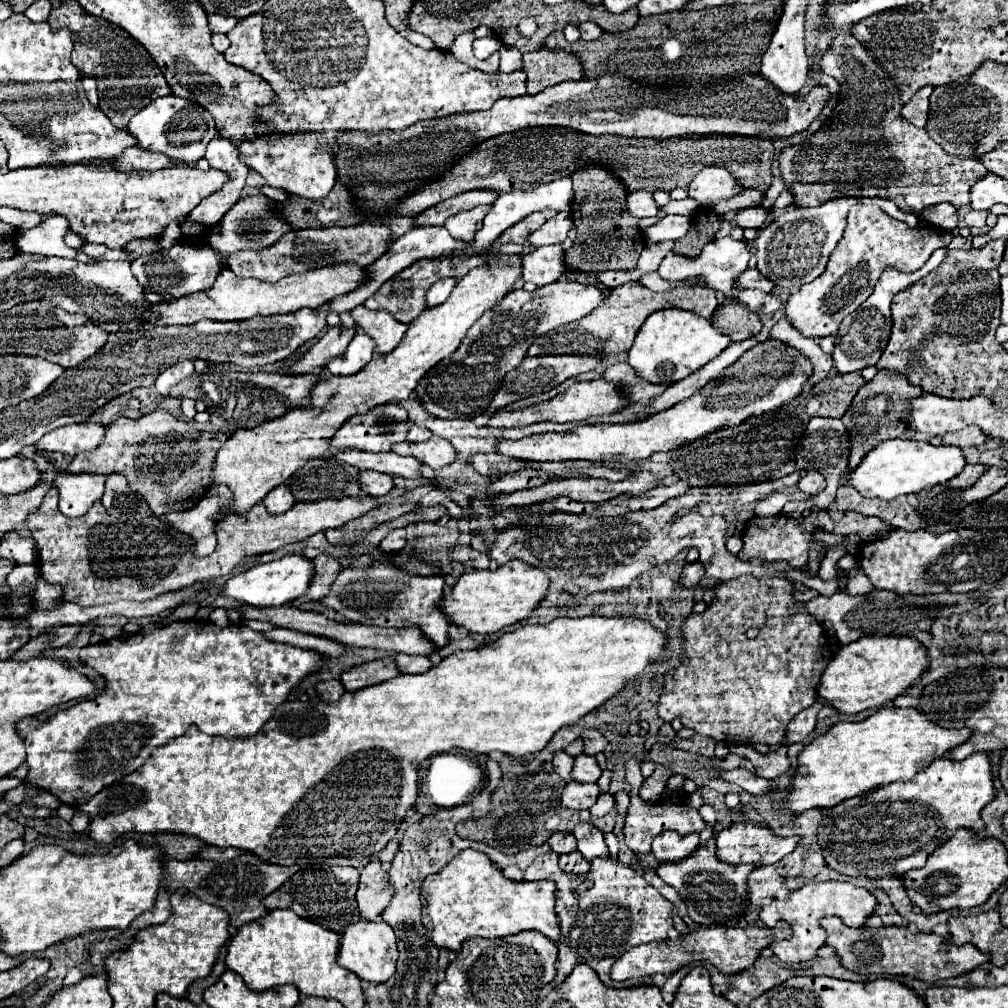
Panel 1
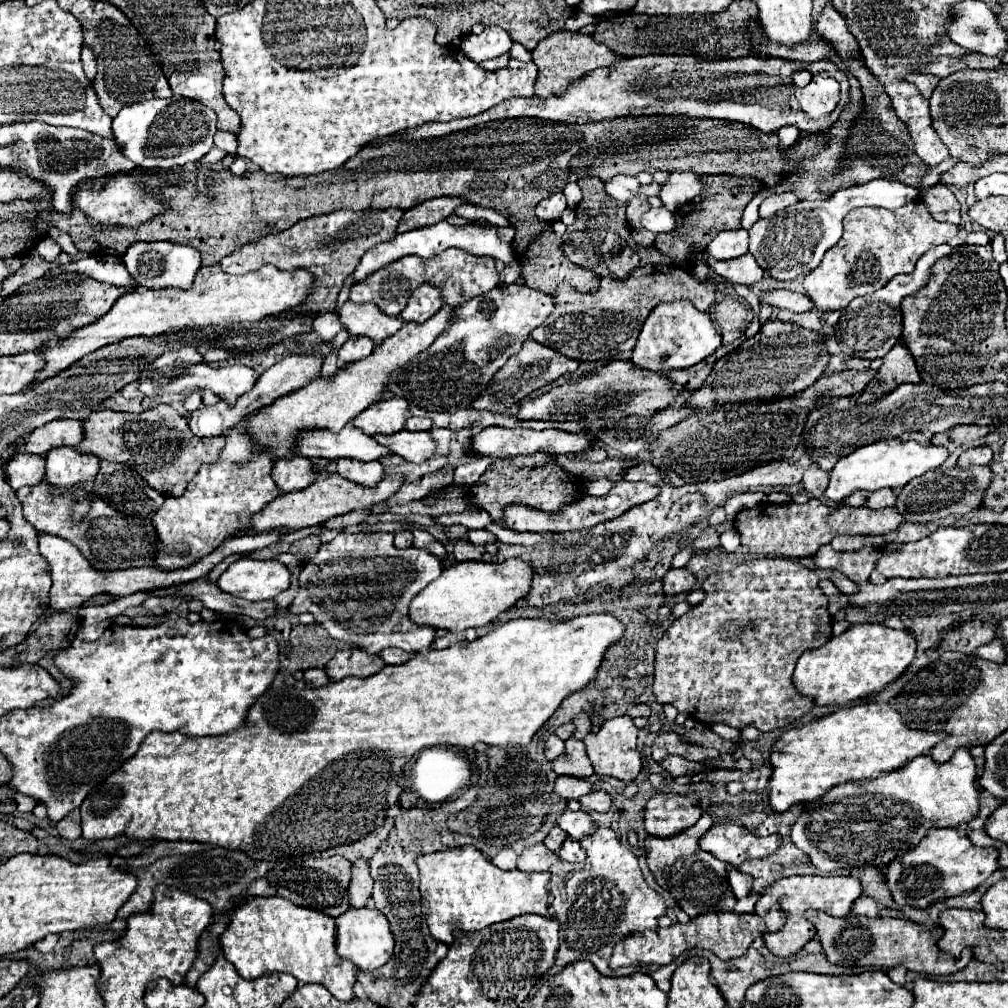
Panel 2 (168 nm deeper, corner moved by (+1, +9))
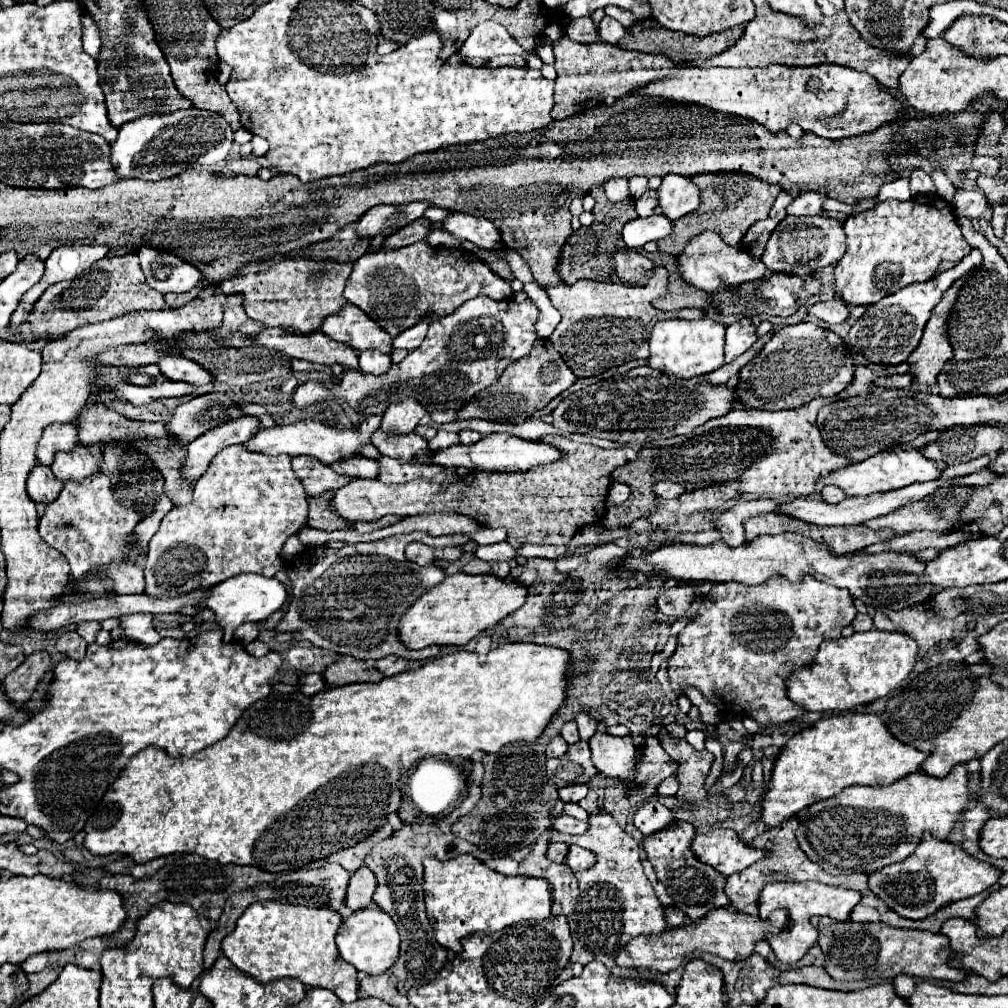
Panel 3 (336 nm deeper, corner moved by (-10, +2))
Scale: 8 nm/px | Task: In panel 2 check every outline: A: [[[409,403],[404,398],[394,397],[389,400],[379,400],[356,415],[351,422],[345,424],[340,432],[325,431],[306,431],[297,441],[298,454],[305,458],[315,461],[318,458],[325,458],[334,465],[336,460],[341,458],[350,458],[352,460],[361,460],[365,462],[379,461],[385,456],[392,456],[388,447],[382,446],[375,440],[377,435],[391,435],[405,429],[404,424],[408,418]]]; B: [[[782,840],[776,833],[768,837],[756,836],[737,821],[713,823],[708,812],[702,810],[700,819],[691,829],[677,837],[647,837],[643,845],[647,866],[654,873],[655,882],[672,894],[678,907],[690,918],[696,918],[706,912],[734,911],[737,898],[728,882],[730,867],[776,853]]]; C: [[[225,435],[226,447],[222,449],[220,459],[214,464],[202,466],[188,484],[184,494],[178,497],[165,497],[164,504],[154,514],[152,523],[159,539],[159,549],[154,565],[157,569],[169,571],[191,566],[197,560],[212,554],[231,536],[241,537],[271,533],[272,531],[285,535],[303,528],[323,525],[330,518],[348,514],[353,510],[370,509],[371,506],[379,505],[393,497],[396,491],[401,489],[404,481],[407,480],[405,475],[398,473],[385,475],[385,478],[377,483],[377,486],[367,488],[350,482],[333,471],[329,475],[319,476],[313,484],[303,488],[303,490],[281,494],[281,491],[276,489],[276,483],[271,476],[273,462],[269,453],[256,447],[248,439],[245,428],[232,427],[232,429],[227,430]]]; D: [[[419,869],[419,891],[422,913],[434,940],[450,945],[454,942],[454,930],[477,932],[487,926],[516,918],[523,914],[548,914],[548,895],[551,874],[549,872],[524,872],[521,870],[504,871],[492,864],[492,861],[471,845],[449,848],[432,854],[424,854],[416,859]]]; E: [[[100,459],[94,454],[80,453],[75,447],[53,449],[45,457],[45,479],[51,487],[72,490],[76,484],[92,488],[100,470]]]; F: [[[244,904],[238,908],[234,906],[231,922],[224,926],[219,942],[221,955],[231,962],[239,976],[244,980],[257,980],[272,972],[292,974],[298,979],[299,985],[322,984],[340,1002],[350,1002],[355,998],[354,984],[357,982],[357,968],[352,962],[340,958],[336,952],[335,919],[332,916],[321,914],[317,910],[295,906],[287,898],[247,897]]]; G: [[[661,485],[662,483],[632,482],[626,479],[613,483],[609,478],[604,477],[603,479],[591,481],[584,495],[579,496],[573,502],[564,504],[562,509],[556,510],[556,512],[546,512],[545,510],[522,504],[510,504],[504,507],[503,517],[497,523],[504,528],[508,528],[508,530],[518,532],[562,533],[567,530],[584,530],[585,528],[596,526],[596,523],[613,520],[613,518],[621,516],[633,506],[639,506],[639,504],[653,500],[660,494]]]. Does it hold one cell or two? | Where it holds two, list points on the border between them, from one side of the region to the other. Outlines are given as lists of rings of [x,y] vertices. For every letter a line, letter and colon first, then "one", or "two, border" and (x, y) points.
A: two, border (350, 422), (362, 430), (374, 437)
B: two, border (713, 823), (698, 843), (704, 850), (713, 853), (731, 866)
C: two, border (281, 495), (252, 513), (248, 525), (234, 535)
D: one
E: one
F: one
G: two, border (613, 483), (603, 495), (592, 495), (586, 492)

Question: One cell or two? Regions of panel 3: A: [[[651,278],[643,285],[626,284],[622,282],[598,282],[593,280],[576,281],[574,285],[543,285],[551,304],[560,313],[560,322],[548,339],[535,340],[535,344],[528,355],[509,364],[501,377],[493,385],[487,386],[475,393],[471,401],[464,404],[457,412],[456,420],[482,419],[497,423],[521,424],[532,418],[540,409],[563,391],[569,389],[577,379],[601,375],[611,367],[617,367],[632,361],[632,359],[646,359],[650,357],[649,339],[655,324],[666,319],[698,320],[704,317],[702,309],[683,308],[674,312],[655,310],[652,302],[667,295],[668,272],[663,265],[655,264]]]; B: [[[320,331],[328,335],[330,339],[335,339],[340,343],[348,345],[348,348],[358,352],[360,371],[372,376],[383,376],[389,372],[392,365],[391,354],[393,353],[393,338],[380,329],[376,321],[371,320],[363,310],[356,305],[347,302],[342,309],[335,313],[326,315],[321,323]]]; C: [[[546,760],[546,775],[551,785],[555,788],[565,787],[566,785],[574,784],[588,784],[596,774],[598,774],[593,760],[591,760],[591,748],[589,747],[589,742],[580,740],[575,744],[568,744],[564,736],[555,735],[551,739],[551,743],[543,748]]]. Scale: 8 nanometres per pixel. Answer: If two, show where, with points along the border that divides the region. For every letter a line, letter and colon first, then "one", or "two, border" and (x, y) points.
A: two, border (549, 338), (559, 356), (578, 378)
B: two, border (358, 352), (375, 349), (390, 355)
C: two, border (568, 744), (561, 756), (548, 758)

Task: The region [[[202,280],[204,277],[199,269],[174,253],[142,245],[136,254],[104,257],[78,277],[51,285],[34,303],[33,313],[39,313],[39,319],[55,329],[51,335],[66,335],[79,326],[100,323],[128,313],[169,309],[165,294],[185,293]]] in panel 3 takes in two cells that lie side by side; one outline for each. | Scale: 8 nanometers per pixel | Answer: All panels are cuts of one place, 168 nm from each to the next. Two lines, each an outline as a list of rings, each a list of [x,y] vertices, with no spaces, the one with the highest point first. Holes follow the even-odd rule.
[[[142,245],[136,254],[146,283],[163,295],[185,293],[204,280],[199,269],[174,253]]]
[[[126,254],[122,257],[104,257],[78,277],[51,285],[34,303],[33,313],[39,313],[39,319],[55,329],[51,335],[66,335],[79,326],[100,323],[128,313],[166,309],[169,309],[169,305],[164,295],[146,283],[139,256]]]

